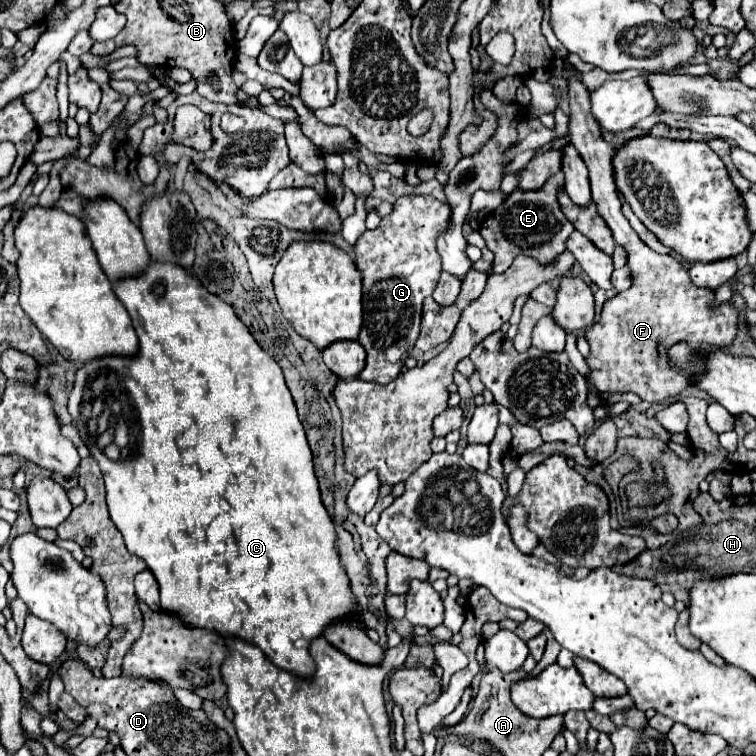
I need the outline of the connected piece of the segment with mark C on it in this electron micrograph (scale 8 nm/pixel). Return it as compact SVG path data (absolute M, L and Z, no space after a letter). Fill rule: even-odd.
M150 261L148 267L142 271L142 275L118 279L114 283L114 293L126 305L126 311L132 319L132 325L140 339L138 351L132 357L106 355L106 357L86 361L78 369L74 387L68 397L68 411L74 417L74 421L78 423L82 389L84 389L88 377L94 377L102 369L114 369L122 377L126 389L134 401L134 407L138 411L140 435L138 435L136 451L130 459L112 461L106 455L102 455L102 451L90 451L92 457L98 461L100 471L106 481L106 501L108 501L110 517L112 517L114 525L122 533L128 551L142 557L146 561L148 569L154 573L154 577L160 585L162 609L176 611L176 615L182 615L182 619L188 625L214 629L220 635L242 637L242 639L258 645L276 667L310 677L314 671L314 663L308 653L308 643L314 637L322 635L322 631L326 629L328 623L334 623L348 615L358 615L360 607L348 587L348 577L338 561L338 553L336 553L336 545L334 545L336 543L334 523L320 501L318 481L316 481L314 467L312 467L312 451L308 447L302 423L296 413L296 405L292 401L292 395L284 383L280 365L256 343L256 339L252 337L248 327L234 313L232 305L228 305L226 301L222 301L216 295L210 295L194 273L190 273L188 269L184 269L176 263Z

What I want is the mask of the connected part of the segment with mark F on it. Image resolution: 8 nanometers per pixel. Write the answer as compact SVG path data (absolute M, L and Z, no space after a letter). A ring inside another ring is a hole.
M564 59L564 71L574 73L566 77L570 105L570 141L590 171L592 199L598 205L598 213L612 229L616 243L626 249L626 267L632 271L630 289L608 299L602 307L600 321L584 333L590 345L590 355L586 357L586 363L590 367L590 379L600 393L632 391L644 401L658 403L688 389L696 375L704 371L702 361L698 357L692 357L686 369L674 367L668 355L672 345L676 345L678 341L686 341L694 349L702 343L708 343L710 347L718 349L730 347L738 333L738 311L730 301L712 307L714 291L706 291L690 283L686 267L676 257L652 251L630 227L628 219L620 211L620 199L612 179L610 159L614 157L616 149L612 143L602 139L602 129L590 115L590 93L586 85L576 77L578 71L568 63L568 59Z

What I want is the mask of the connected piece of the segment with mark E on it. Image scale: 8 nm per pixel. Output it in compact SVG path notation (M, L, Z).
M560 171L560 173L552 175L544 183L544 187L538 191L516 189L514 193L510 193L504 199L504 203L498 209L494 209L482 221L480 235L484 237L486 247L496 255L496 259L492 263L494 273L504 273L510 267L510 263L514 261L514 257L520 253L534 257L538 263L546 265L566 249L564 243L566 243L570 231L574 231L574 225L564 217L564 213L560 211L558 201L556 201L556 191L562 185L564 185L564 175Z

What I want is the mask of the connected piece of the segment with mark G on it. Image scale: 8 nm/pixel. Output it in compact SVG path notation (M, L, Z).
M404 195L376 229L366 231L356 241L354 255L364 275L364 323L358 341L366 349L366 365L358 379L390 383L398 377L420 333L422 301L432 295L440 279L442 265L436 253L436 237L448 219L446 203L424 195Z

